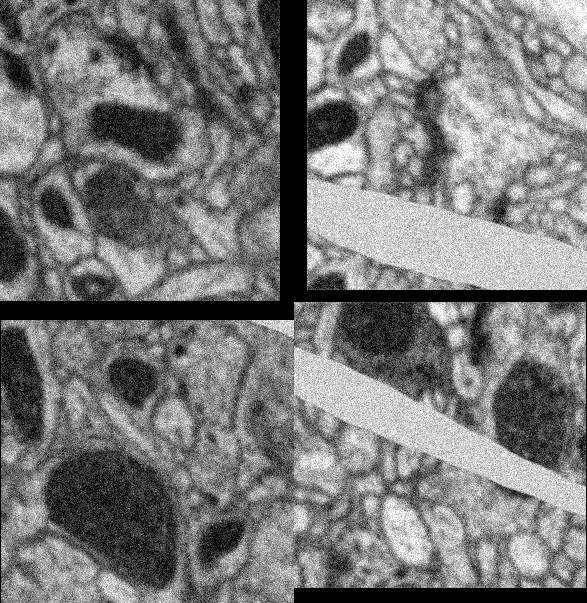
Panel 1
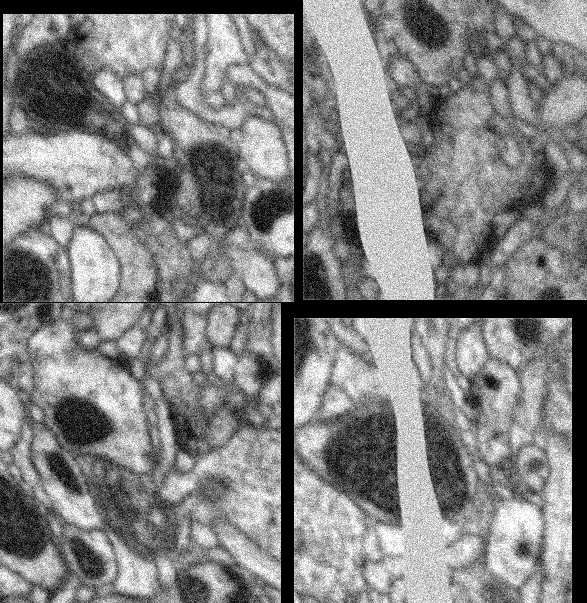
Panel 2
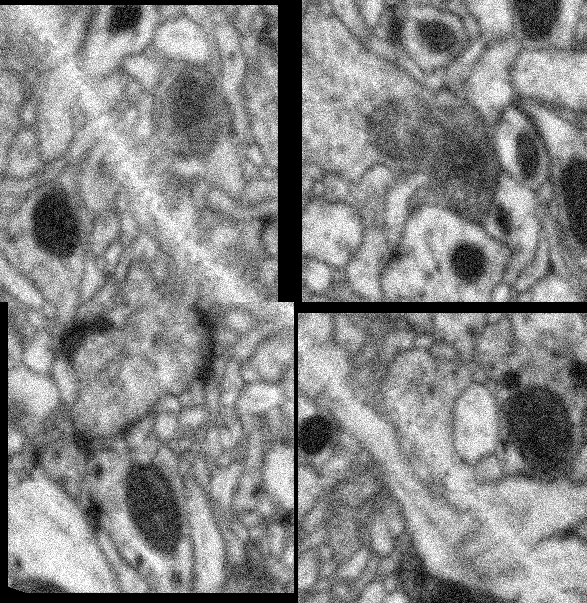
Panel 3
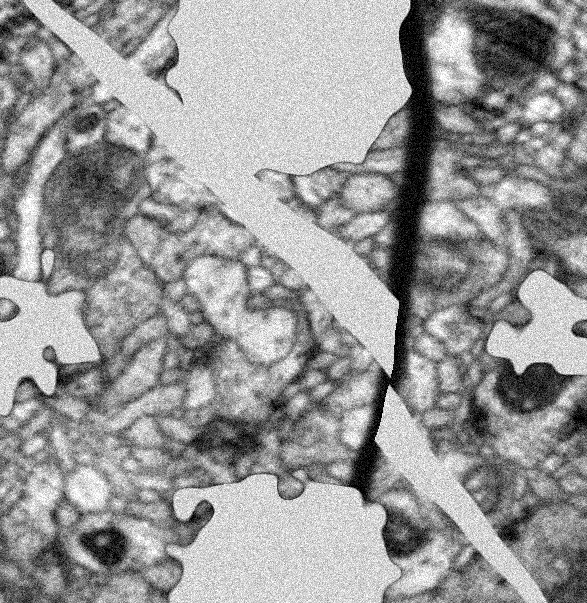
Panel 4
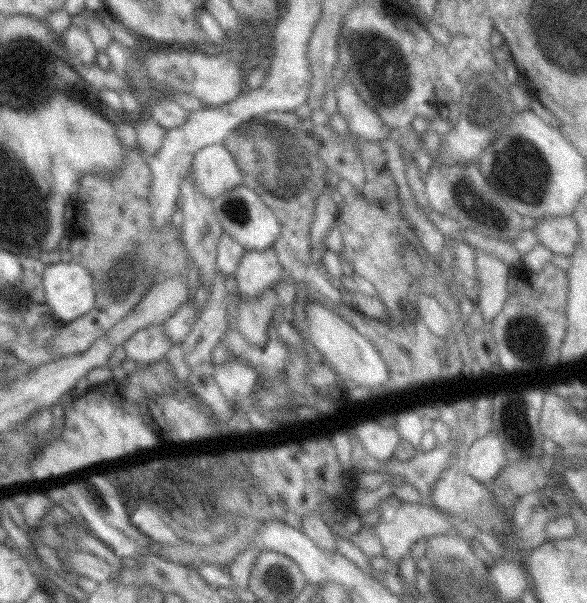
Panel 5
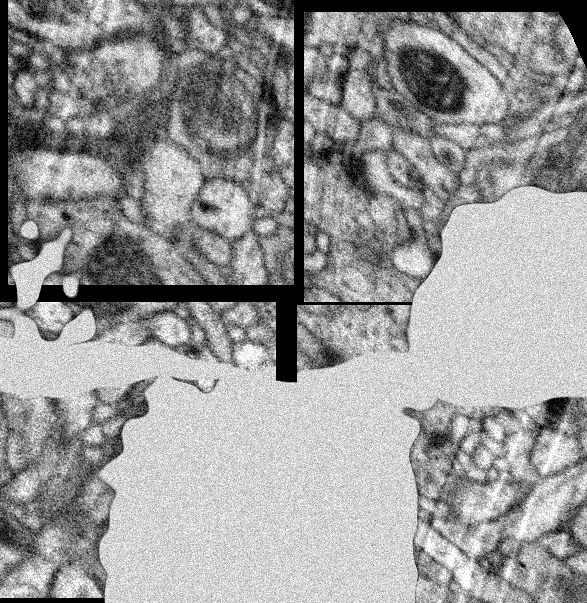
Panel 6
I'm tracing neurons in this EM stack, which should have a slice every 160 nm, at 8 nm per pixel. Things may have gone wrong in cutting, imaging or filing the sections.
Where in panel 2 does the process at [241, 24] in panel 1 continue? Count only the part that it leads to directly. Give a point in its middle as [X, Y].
[222, 321]

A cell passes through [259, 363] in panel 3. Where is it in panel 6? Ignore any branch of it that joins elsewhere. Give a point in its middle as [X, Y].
[250, 274]

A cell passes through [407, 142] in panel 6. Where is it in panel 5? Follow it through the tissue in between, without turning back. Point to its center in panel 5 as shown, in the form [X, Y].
[492, 276]

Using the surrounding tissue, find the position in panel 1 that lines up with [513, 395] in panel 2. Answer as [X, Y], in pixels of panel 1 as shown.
[220, 449]

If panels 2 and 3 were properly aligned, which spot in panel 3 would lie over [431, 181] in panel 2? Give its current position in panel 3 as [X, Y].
[166, 365]

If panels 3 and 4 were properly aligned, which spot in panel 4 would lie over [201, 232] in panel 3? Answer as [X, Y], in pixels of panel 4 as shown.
[255, 388]

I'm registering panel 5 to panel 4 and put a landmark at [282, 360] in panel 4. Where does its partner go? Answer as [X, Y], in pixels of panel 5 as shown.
[378, 351]

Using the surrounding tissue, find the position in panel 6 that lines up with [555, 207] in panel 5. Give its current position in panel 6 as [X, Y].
[487, 119]

